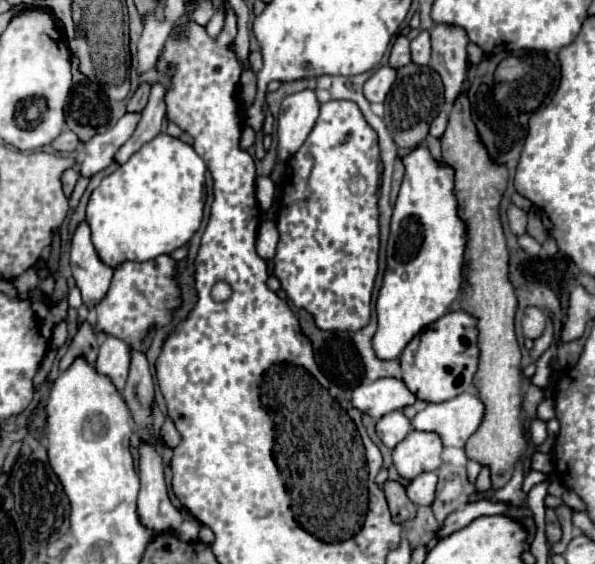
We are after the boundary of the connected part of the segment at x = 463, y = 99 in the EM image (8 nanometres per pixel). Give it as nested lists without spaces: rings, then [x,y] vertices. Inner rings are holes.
[[[469,80],[463,84],[451,114],[449,126],[441,138],[443,162],[455,168],[455,192],[459,214],[469,224],[469,240],[465,252],[465,282],[461,288],[461,308],[479,316],[479,370],[473,384],[479,388],[479,398],[485,404],[485,418],[475,436],[467,440],[465,452],[479,464],[489,464],[493,488],[505,486],[527,452],[527,436],[521,422],[521,350],[515,338],[515,286],[509,280],[509,250],[505,232],[499,220],[499,202],[507,190],[509,172],[505,164],[495,164],[487,154],[485,144],[471,120],[471,104],[467,98]]]

